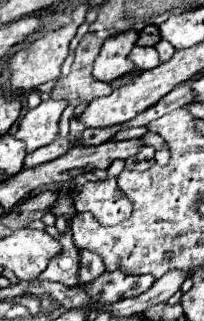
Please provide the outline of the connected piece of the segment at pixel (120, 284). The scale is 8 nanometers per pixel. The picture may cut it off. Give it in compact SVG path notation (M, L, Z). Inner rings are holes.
M103 273L99 279L93 283L85 285L85 291L91 297L101 297L101 301L115 303L125 297L141 295L155 283L155 277L151 275L141 275L141 277L131 277L123 273Z

